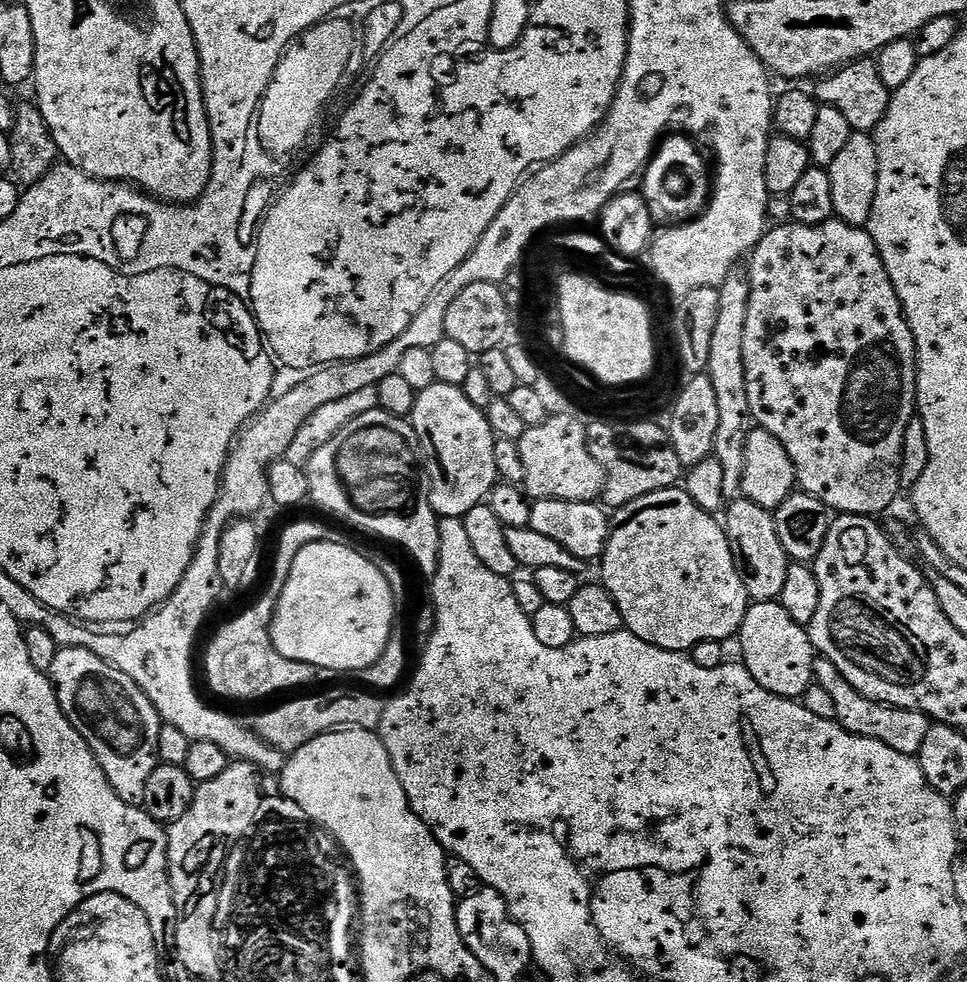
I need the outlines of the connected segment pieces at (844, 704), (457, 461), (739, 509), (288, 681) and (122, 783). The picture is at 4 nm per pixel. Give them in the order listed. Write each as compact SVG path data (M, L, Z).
M817 655L816 665L812 667L815 683L820 684L834 698L838 714L836 723L842 725L850 734L858 734L862 738L874 738L890 750L898 750L898 754L919 757L922 742L931 730L933 721L925 712L915 712L909 708L892 708L889 704L880 704L862 695L857 688L850 686L846 678L826 657Z
M437 382L416 393L410 422L420 439L424 466L432 479L430 502L437 517L462 518L474 506L485 503L498 483L494 466L497 438L490 430L487 415L466 398L463 387Z
M739 499L733 504L731 501L727 505L722 516L722 527L730 542L730 550L740 567L740 577L748 591L749 601L779 601L782 585L786 582L786 570L790 561L782 542L778 538L776 517L769 509L758 506L752 500Z
M261 591L257 596L245 612L226 621L208 644L204 672L216 696L225 696L228 700L264 700L275 692L288 692L312 680L313 673L307 664L294 662L294 658L282 658L272 641L272 615L280 595Z
M61 648L58 658L54 658L50 679L66 718L72 723L74 730L82 734L82 738L98 758L118 798L122 798L122 802L127 804L143 805L146 798L146 782L150 779L150 774L154 774L158 763L158 730L162 723L150 698L146 698L134 678L126 678L122 670L110 666L110 662L98 658L98 654L90 654L90 650L85 648Z

